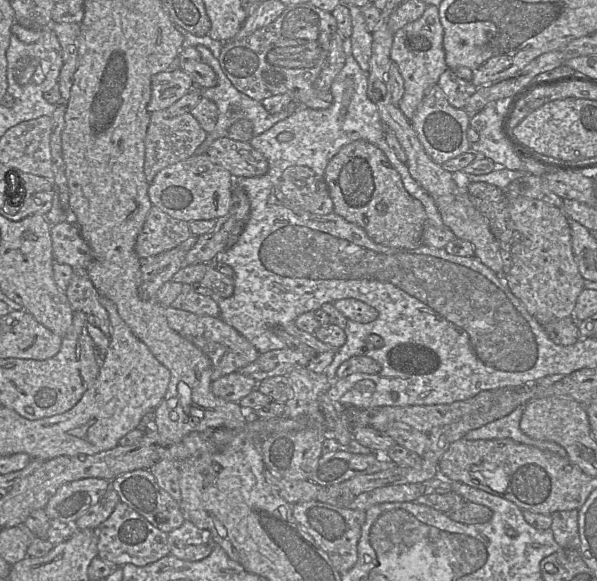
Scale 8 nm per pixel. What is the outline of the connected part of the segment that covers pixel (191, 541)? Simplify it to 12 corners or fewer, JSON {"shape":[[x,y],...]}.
{"shape":[[189,519],[168,533],[170,554],[200,561],[216,546]]}

